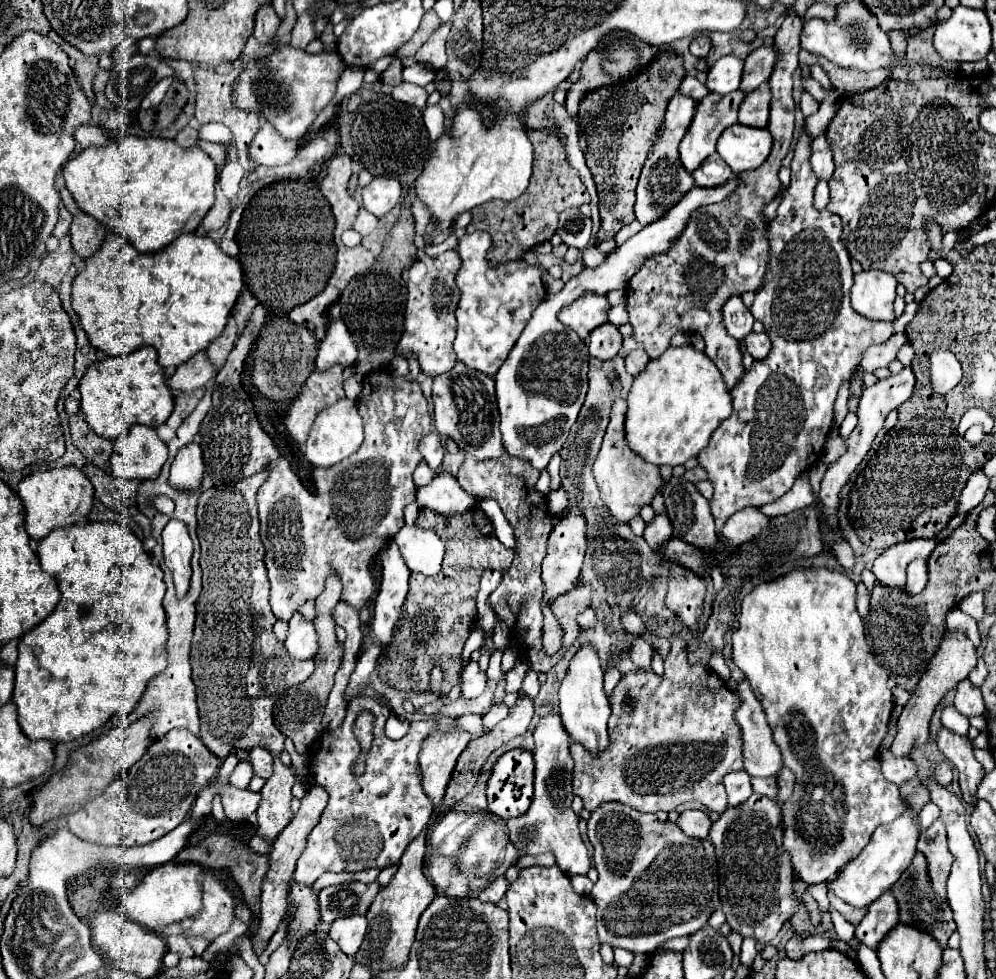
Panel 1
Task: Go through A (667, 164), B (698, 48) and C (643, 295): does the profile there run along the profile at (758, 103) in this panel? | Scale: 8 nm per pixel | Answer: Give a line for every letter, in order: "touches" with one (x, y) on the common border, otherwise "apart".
A: apart
B: apart
C: touches (769, 108)

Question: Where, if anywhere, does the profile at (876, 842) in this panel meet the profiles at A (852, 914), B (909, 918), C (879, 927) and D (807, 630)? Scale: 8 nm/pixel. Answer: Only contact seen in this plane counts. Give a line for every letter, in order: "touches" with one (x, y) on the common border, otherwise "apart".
A: touches (845, 901)
B: touches (903, 871)
C: touches (878, 898)
D: touches (869, 839)

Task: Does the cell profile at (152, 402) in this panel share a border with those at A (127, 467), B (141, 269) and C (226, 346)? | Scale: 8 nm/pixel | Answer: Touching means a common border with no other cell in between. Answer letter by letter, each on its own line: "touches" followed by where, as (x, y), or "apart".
A: touches (132, 426)
B: touches (135, 350)
C: apart

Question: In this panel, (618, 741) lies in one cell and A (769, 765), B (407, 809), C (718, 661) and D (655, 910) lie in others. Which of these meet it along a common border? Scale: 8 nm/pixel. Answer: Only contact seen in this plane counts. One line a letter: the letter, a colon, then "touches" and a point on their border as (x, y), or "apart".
A: touches (739, 727)
B: apart
C: touches (716, 674)
D: touches (624, 804)

